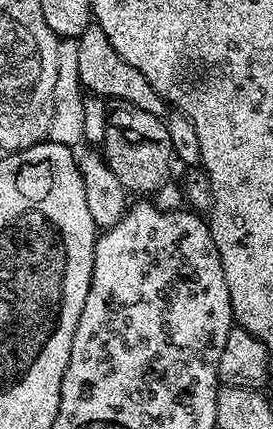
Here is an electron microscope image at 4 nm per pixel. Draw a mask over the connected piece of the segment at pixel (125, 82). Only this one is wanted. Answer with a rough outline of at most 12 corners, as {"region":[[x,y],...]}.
{"region":[[90,23],[76,41],[80,82],[106,100],[165,114],[165,99]]}

